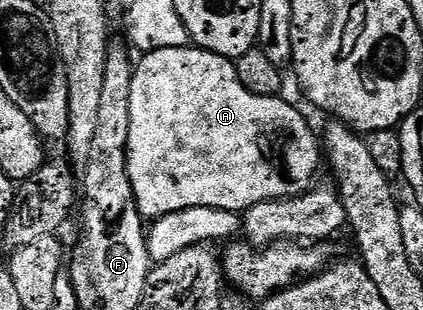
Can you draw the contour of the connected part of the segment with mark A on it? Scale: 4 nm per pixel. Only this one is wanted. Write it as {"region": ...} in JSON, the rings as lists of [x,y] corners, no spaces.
{"region":[[[186,46],[181,48],[155,49],[146,52],[136,61],[131,82],[131,110],[129,111],[129,147],[125,150],[125,165],[129,171],[129,181],[135,194],[137,208],[142,217],[155,221],[161,216],[175,214],[179,210],[191,210],[195,206],[222,208],[241,214],[254,208],[259,202],[268,200],[286,200],[292,196],[301,196],[314,187],[313,179],[323,164],[323,144],[313,133],[311,125],[305,121],[305,116],[293,104],[274,96],[259,96],[252,87],[245,88],[241,76],[237,73],[238,65],[206,48]]]}

